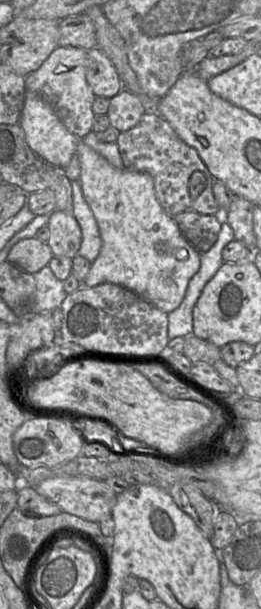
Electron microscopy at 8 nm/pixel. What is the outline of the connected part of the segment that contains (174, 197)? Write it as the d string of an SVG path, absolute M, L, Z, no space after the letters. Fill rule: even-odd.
M154 109L147 110L134 127L120 132L116 144L125 169L146 172L151 175L155 196L161 207L170 216L190 210L199 214L220 216L220 207L212 192L214 177L197 151L182 141L170 124ZM195 171L204 174L206 185L204 190L193 200L189 195L188 181Z

